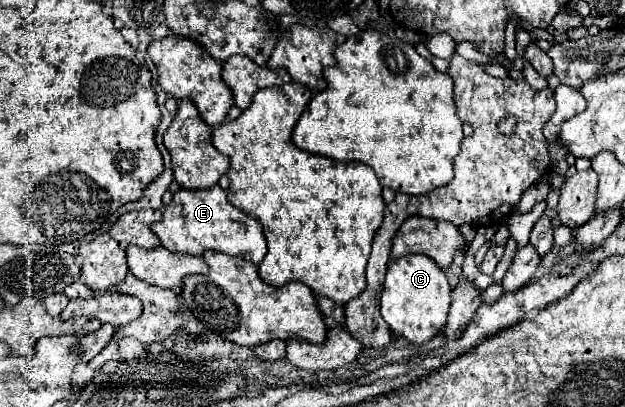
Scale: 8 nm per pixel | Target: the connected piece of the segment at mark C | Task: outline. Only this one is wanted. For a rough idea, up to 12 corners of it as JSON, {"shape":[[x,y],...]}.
{"shape":[[428,255],[390,261],[380,313],[396,335],[444,327],[448,279]]}

